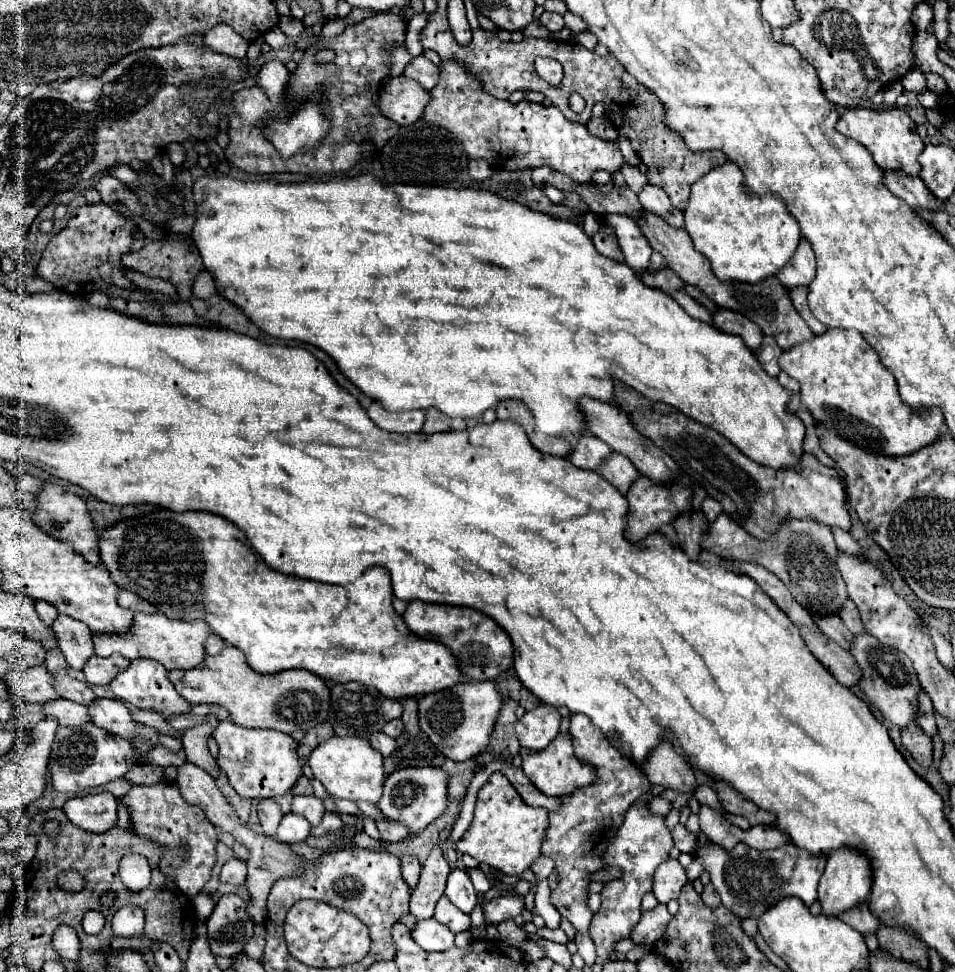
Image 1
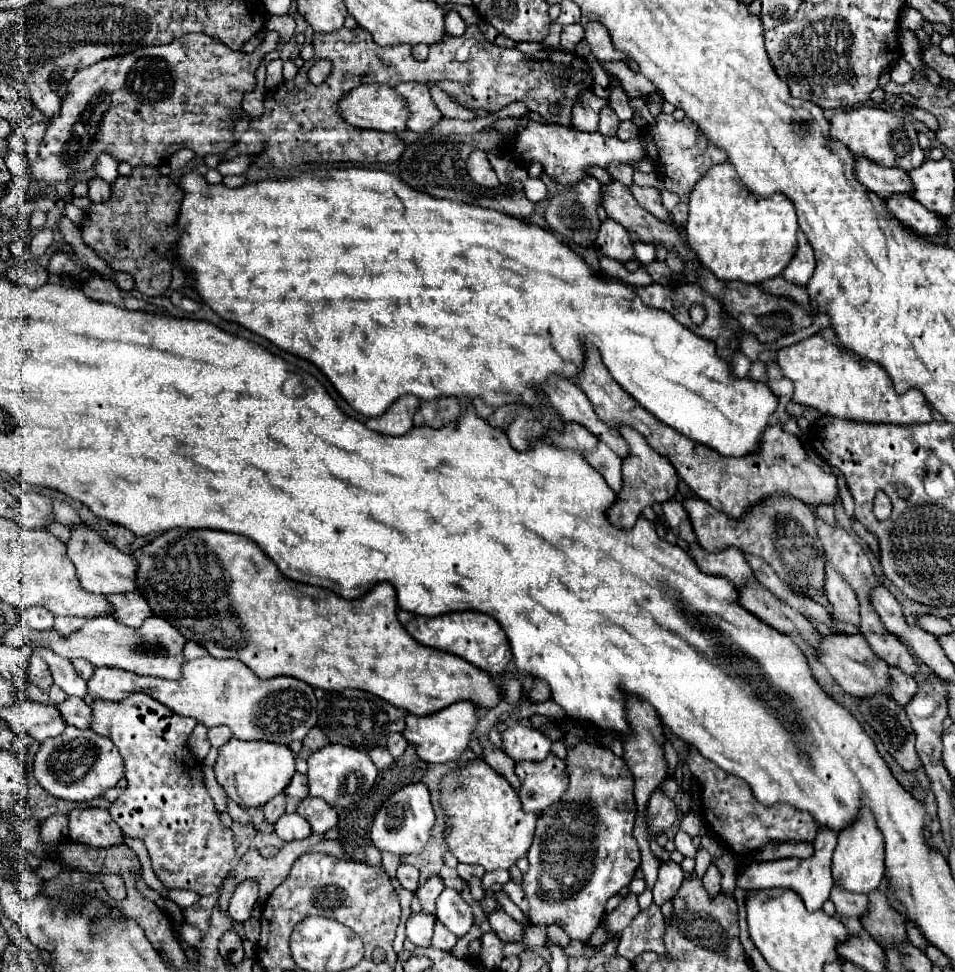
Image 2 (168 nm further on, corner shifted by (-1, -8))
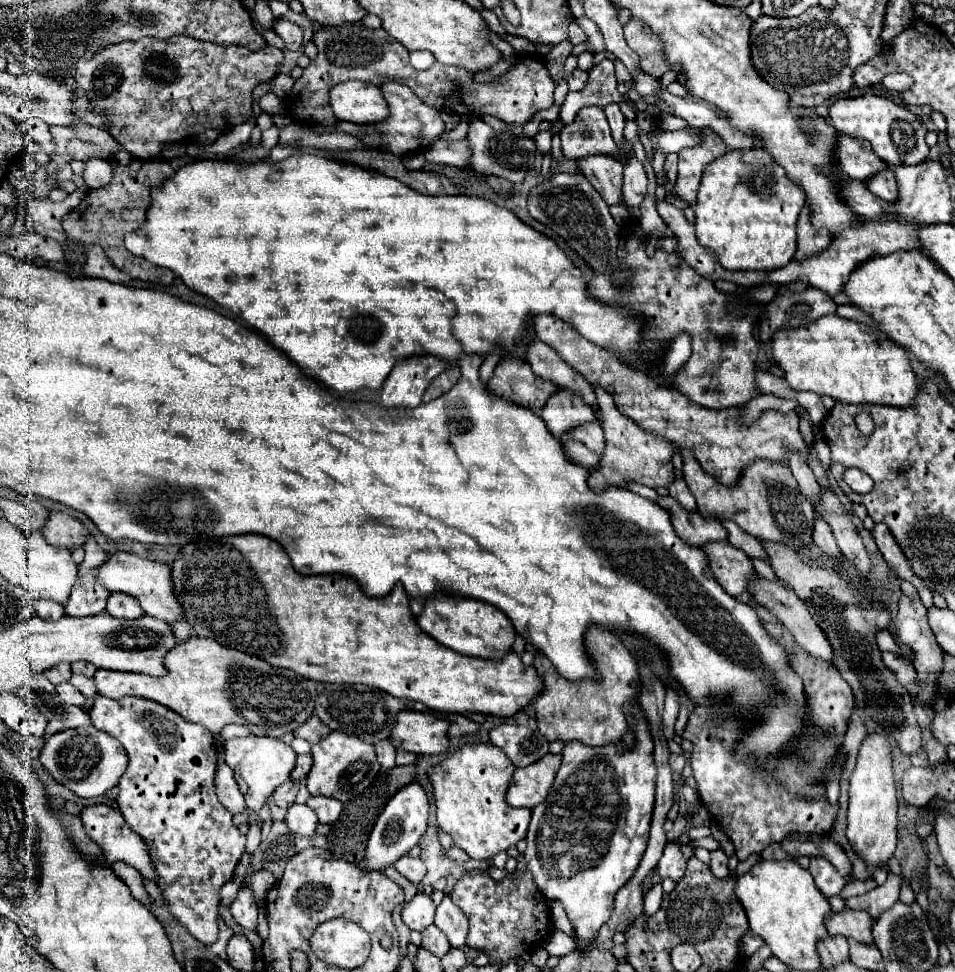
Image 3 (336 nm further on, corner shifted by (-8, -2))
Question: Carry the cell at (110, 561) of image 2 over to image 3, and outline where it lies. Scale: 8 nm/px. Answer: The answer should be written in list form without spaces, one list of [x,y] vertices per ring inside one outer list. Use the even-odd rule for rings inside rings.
[[[120,552],[110,556],[108,564],[104,564],[98,570],[98,580],[110,590],[110,592],[124,592],[134,596],[144,614],[152,616],[152,618],[160,618],[166,622],[174,622],[174,620],[182,620],[184,618],[184,610],[174,594],[172,588],[172,580],[170,580],[170,566],[168,564],[160,564],[160,562],[152,562],[146,558],[140,558],[136,554],[128,554],[128,552]]]

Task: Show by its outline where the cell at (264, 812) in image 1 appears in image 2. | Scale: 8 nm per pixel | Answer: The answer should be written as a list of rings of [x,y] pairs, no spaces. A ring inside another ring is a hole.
[[[279,794],[275,796],[273,800],[269,800],[265,806],[263,806],[263,816],[269,824],[275,824],[281,816],[285,814],[285,794]]]

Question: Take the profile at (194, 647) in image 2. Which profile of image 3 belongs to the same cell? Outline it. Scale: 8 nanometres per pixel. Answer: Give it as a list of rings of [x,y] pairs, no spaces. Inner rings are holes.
[[[178,620],[170,624],[172,634],[176,636],[176,640],[188,640],[188,636],[192,636],[192,628],[186,624],[186,620]]]

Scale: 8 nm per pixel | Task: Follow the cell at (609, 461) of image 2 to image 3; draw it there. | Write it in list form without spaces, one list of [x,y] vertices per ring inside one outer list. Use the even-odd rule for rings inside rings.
[[[598,422],[580,424],[564,432],[564,436],[560,436],[560,442],[570,462],[592,468],[598,464],[600,452],[604,450],[604,432]]]

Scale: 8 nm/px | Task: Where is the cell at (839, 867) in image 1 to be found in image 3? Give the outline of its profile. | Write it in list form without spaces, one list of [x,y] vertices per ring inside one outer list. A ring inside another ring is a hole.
[[[866,734],[860,744],[856,768],[850,776],[850,804],[846,836],[854,850],[862,854],[868,868],[874,870],[876,862],[888,862],[896,848],[896,786],[892,772],[892,746],[882,734]]]

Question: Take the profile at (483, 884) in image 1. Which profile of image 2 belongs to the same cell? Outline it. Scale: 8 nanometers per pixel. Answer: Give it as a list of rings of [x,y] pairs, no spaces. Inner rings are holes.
[[[485,874],[483,876],[483,880],[481,880],[481,884],[483,884],[483,890],[489,890],[489,888],[493,888],[493,886],[499,886],[499,884],[505,884],[505,882],[509,882],[509,874]]]

